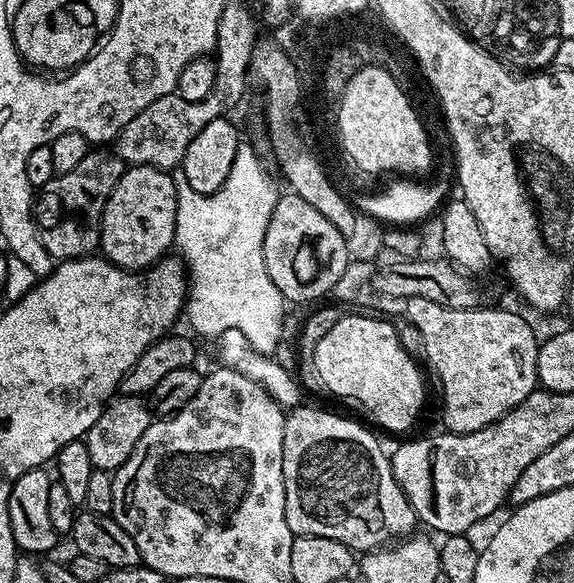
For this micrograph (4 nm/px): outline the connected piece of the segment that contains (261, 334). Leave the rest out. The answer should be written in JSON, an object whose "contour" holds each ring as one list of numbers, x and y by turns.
{"contour":[[241,142,238,153,234,153,234,165,230,167,230,177,214,193,194,193,186,173,179,169,171,172,176,186,176,241,175,250,186,264,186,275,190,280,186,296,186,319,200,335,219,336,222,325,238,329,250,341,258,353,275,356,280,334,284,331,284,307,286,300,281,291,270,281,264,260,264,238,266,225,276,208,278,190,270,172,264,168,260,155,248,144]]}

